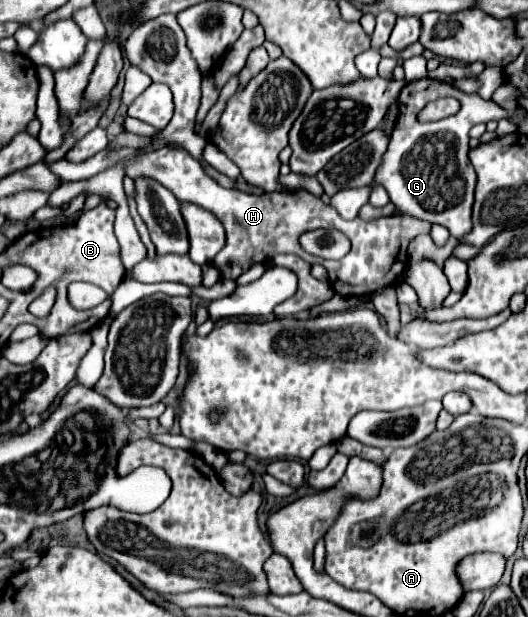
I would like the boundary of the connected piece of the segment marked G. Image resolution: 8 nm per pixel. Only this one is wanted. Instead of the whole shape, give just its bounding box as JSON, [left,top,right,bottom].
[377,77,507,239]

